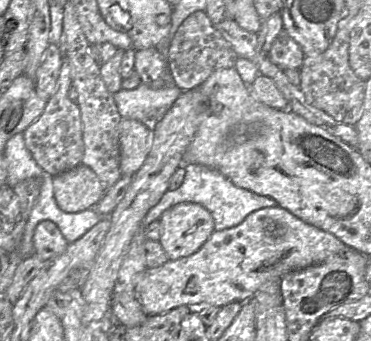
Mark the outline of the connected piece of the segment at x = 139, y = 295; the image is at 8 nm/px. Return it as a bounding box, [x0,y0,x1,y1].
[135,207,350,316]

